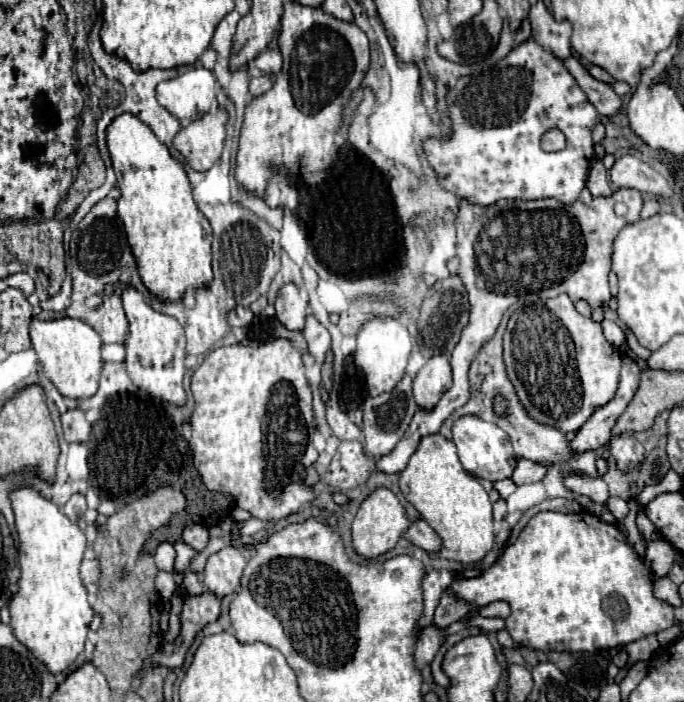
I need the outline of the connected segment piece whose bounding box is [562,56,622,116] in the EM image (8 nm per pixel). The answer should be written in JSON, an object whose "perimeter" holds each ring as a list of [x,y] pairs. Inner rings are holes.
{"perimeter":[[[574,56],[564,58],[562,64],[564,64],[566,70],[574,76],[574,80],[576,80],[578,86],[582,88],[582,92],[588,96],[588,100],[594,104],[594,108],[596,108],[600,114],[612,116],[612,114],[616,114],[616,112],[620,110],[620,106],[622,106],[620,96],[618,96],[608,84],[592,78]]]}

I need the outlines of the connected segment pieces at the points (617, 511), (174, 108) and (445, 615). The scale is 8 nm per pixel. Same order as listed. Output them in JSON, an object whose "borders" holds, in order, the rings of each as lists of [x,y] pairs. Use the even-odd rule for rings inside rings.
{"borders":[[[[608,498],[608,510],[616,516],[616,520],[622,520],[628,514],[628,504],[622,498]]],[[[190,68],[156,88],[158,102],[178,120],[194,120],[206,114],[216,100],[216,78],[206,68]]],[[[444,590],[442,600],[440,600],[436,614],[434,614],[434,626],[446,628],[452,622],[458,622],[460,618],[464,618],[472,610],[478,610],[478,608],[472,606],[472,604],[464,604],[462,600],[456,600],[448,590]]]]}

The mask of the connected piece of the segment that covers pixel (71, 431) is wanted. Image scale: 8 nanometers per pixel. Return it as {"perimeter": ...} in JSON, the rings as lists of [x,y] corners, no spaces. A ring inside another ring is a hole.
{"perimeter":[[[78,408],[62,414],[62,428],[68,442],[88,442],[90,438],[90,422],[86,422],[84,412]]]}

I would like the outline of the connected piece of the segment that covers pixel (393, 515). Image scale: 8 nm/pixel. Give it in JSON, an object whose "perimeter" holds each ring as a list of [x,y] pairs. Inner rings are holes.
{"perimeter":[[[376,488],[372,494],[364,498],[364,502],[358,508],[358,514],[352,522],[352,544],[358,554],[364,558],[378,558],[380,554],[392,550],[400,536],[410,528],[412,520],[406,514],[404,506],[396,498],[396,494],[390,488]]]}

